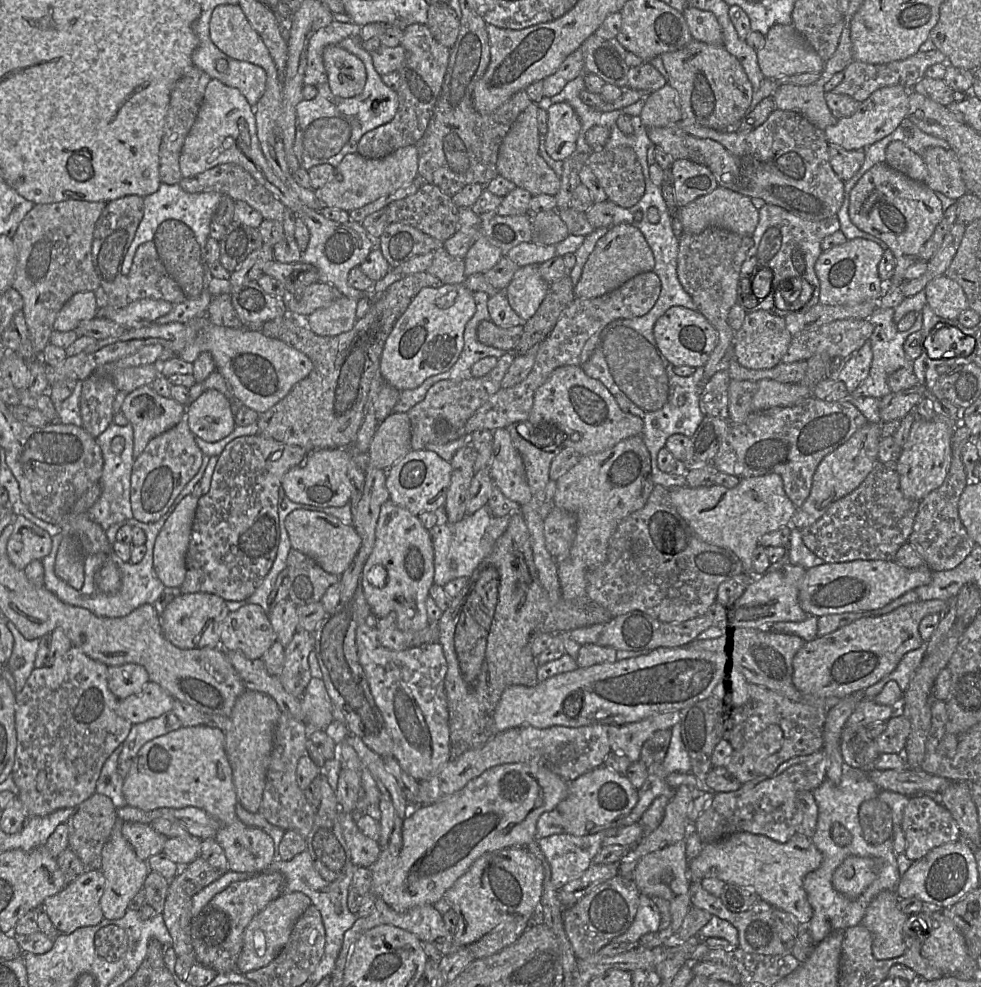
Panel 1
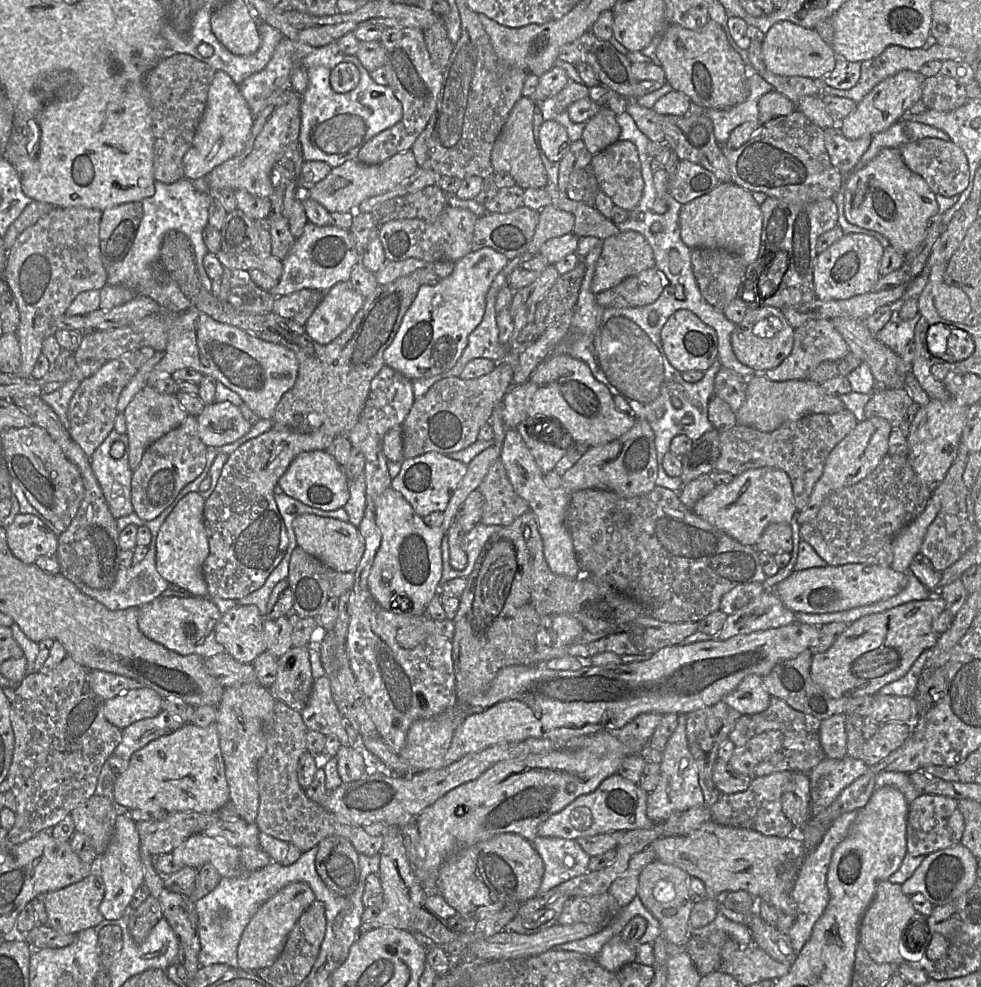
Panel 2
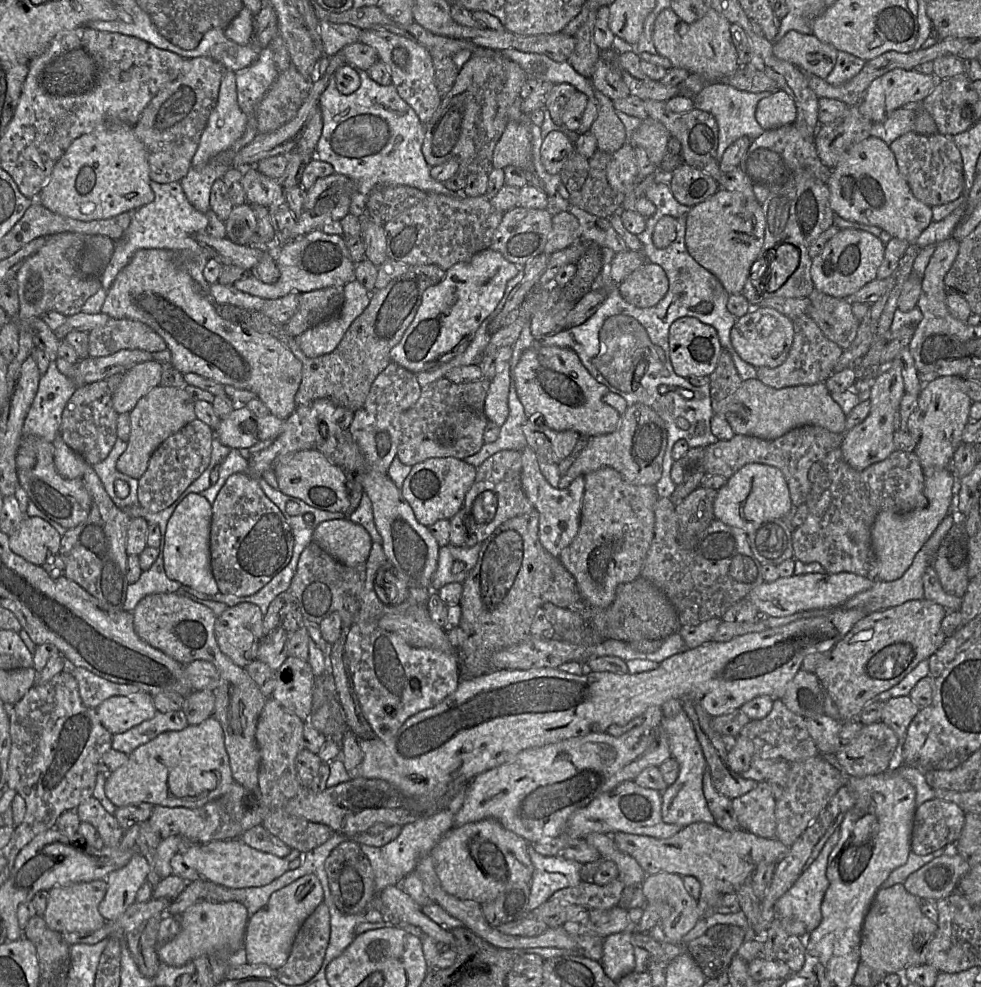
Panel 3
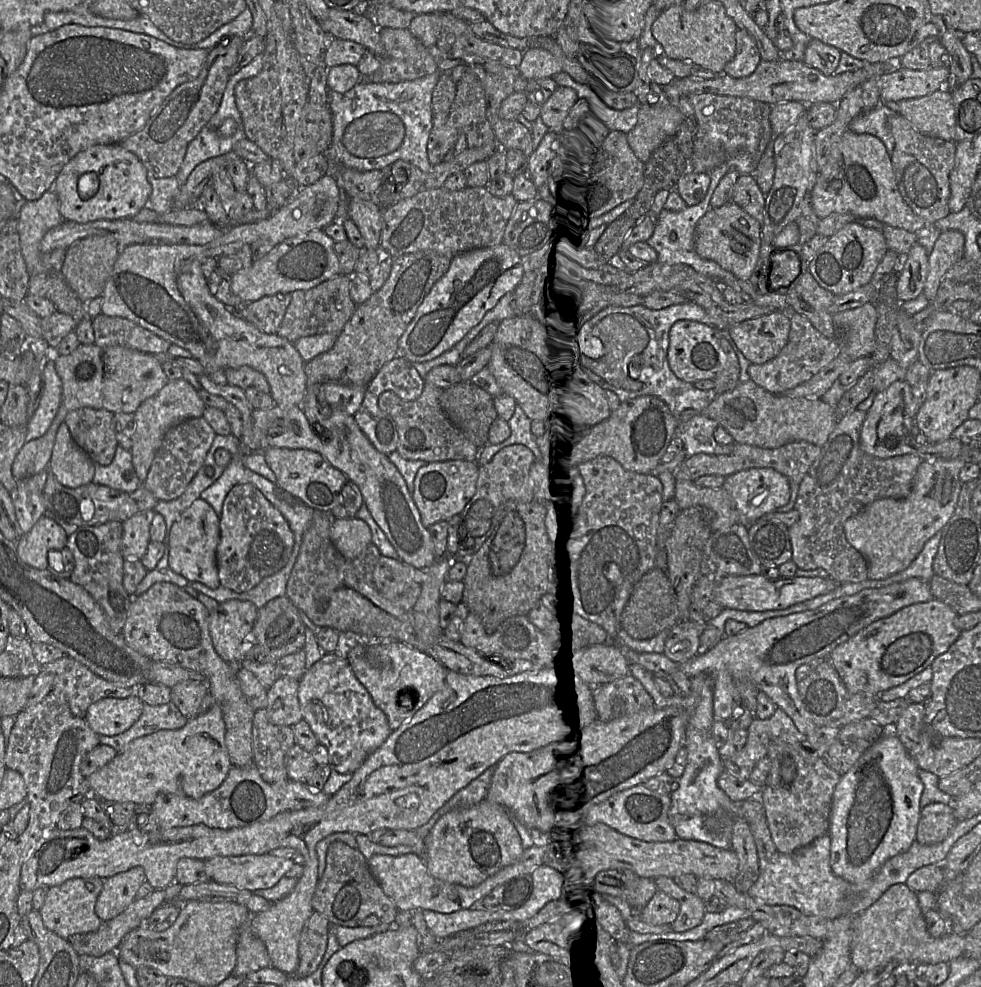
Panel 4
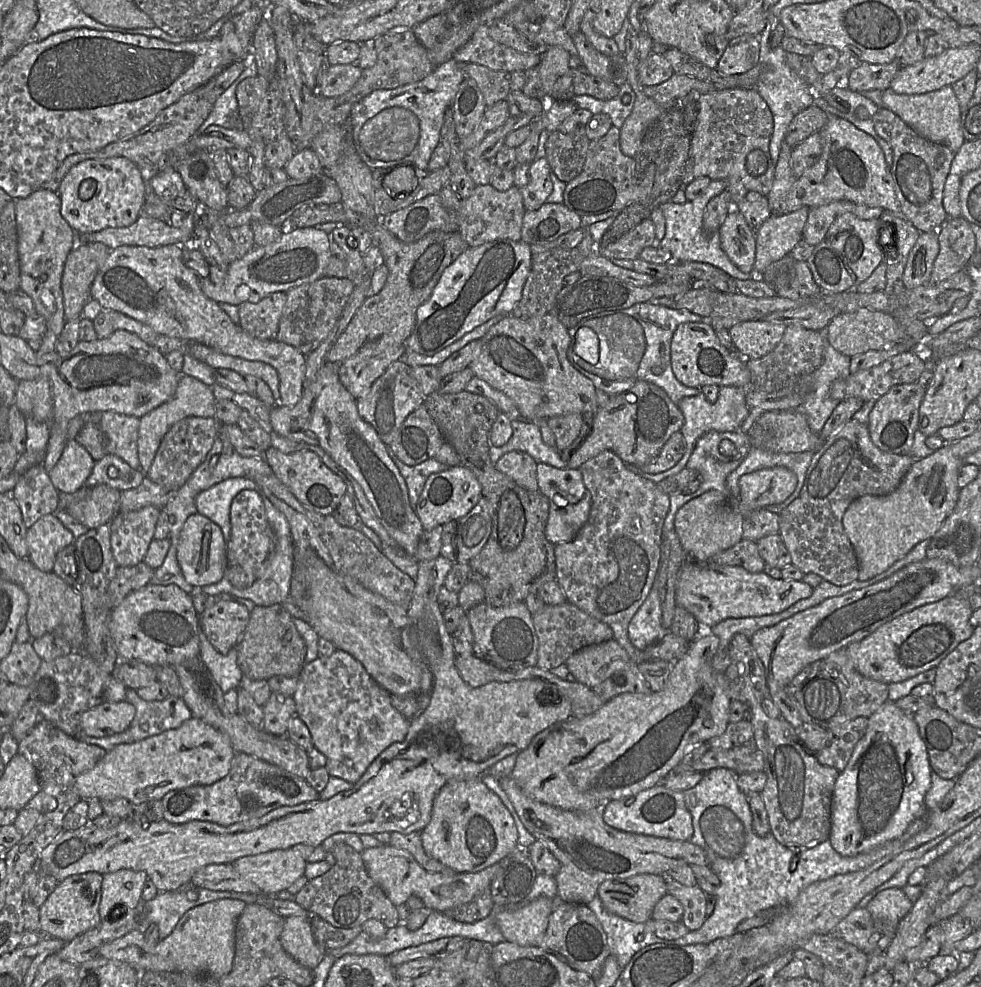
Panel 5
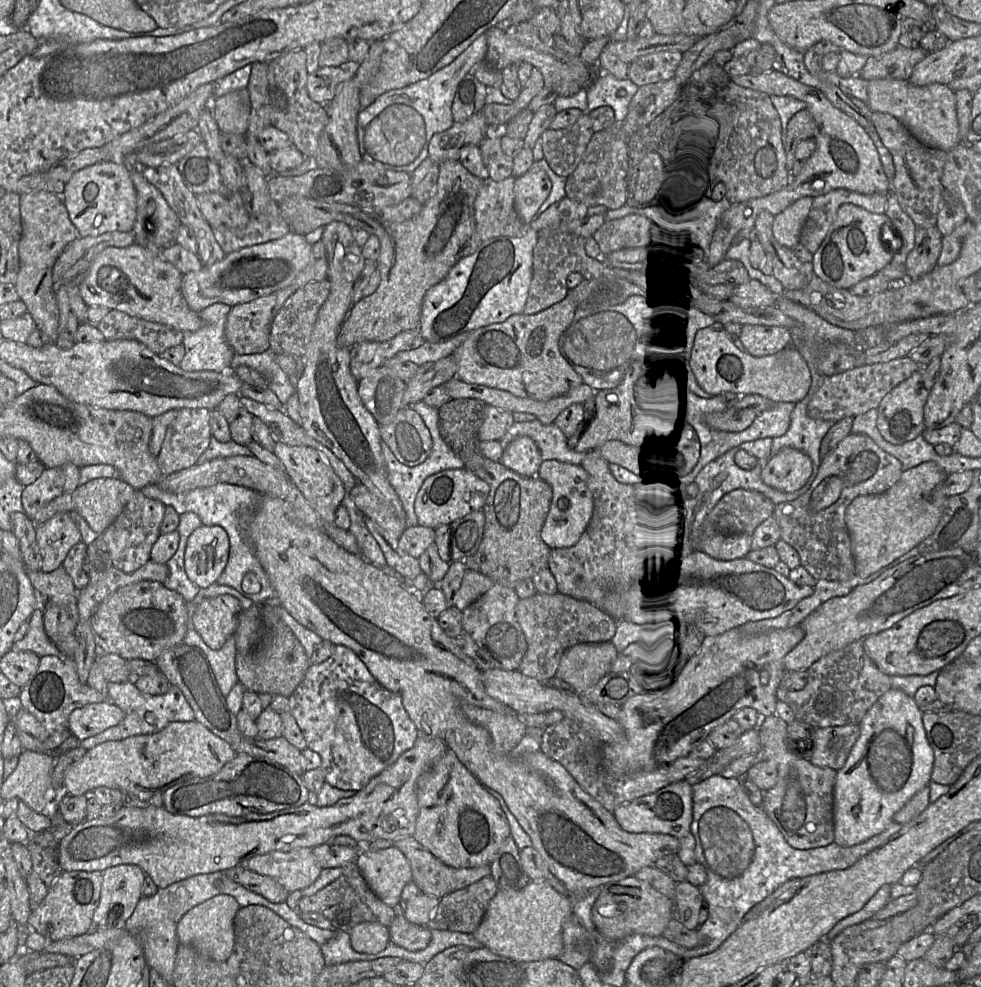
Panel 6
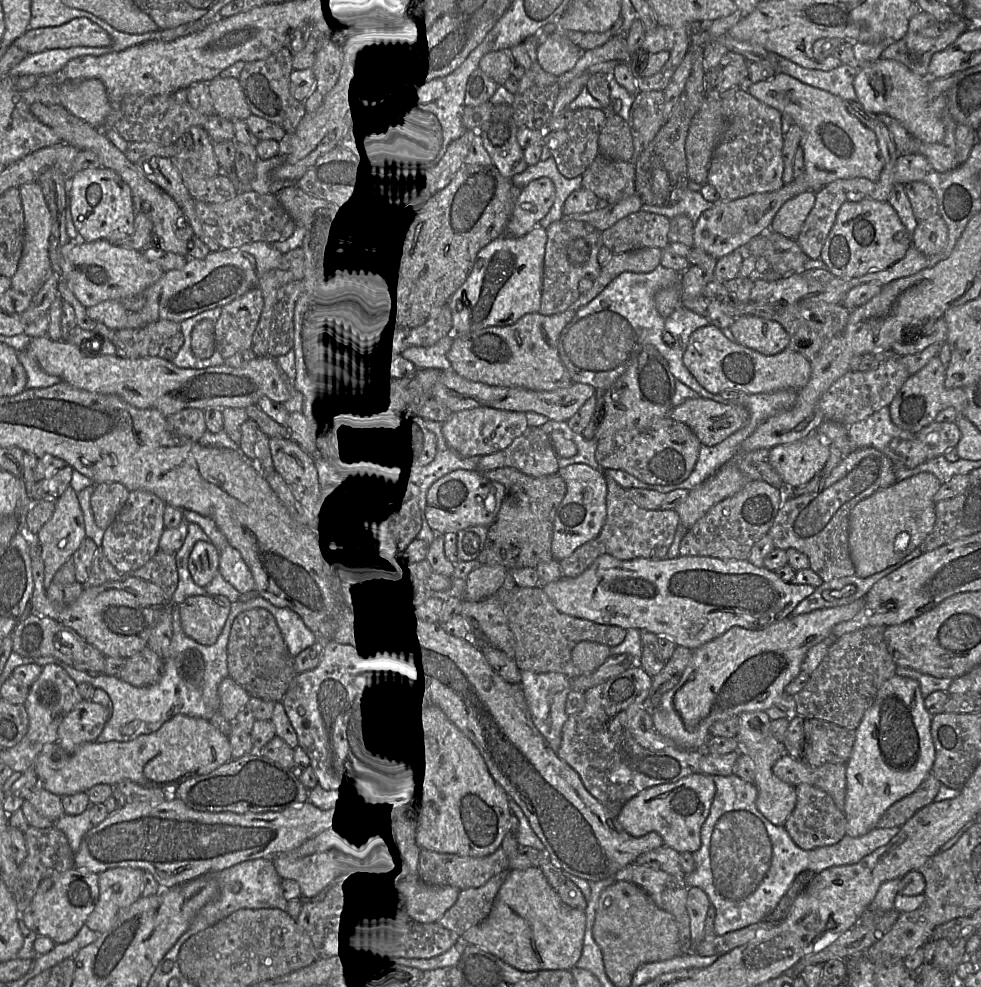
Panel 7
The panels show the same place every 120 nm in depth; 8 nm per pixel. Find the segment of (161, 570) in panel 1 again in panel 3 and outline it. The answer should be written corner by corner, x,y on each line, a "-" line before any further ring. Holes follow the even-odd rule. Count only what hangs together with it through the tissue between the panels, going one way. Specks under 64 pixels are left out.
200,494
187,495
168,520
163,549
164,570
167,577
206,595
215,595
219,592
211,570
211,520
212,505
209,501

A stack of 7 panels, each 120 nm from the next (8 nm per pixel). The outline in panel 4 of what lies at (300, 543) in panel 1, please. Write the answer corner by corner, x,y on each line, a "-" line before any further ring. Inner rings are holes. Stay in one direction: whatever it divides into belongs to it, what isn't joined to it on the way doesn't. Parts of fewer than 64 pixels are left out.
336,519
330,530
336,549
347,559
360,556
372,543
369,525
362,519

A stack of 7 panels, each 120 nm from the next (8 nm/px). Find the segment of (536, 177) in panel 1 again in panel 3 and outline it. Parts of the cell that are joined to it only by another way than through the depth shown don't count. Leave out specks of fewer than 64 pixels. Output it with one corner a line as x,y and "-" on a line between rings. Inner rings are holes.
508,121
493,152
493,167
513,165
528,171
533,166
529,123

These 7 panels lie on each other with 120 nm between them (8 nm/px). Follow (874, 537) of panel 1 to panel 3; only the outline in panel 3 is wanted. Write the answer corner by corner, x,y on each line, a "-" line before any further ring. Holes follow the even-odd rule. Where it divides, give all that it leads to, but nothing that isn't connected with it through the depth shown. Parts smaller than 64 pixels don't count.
836,447
832,451
830,451
823,459
815,462
810,467
808,471
808,478
811,483
811,489
805,501
808,507
808,515
803,524
794,528
793,532
791,533
794,549
793,559
799,560
803,563
818,562
825,568
827,573
850,572
869,579
878,579
879,564
871,543
871,528
877,515
881,511
908,513
913,510
924,508
928,502
924,494
924,473
918,456
914,452
894,451
884,460
876,462
865,468
864,470
856,470
845,461
841,448

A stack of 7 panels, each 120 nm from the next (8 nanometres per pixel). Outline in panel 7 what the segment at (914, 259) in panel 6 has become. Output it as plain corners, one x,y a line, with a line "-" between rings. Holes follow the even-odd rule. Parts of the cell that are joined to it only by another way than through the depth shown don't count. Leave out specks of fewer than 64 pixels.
939,213
918,221
912,233
912,245
926,256
941,254
947,244
948,229

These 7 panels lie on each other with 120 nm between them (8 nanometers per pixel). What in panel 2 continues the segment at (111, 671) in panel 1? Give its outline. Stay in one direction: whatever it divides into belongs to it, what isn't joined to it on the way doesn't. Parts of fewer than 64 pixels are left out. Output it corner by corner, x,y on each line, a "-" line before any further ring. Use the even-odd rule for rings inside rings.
88,670
87,682
92,691
104,700
143,687
134,679
100,670

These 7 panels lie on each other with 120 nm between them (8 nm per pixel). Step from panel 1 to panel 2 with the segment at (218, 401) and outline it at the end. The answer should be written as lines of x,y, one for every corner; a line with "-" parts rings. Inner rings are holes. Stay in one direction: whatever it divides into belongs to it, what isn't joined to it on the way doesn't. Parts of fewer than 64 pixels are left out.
230,401
206,404
196,416
201,440
209,447
219,447
243,437
251,424
243,417
239,406

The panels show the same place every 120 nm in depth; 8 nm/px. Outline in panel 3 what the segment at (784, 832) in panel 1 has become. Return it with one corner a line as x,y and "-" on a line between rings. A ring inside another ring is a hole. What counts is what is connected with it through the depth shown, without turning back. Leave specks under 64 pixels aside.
767,781
758,782
751,791
731,799
731,802
742,830
763,838
775,837
777,828
776,799

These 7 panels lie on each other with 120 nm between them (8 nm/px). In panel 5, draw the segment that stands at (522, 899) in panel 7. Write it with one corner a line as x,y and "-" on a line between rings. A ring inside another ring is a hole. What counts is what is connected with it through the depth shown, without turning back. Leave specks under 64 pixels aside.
540,896
517,908
502,908
496,914
496,923
506,941
539,947
553,910
553,899

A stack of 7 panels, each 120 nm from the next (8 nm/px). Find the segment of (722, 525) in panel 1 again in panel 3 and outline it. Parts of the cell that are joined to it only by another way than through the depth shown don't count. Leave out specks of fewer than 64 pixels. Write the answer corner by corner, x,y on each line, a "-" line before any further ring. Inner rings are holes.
750,463
729,477
717,490
713,512
716,520
749,534
765,522
775,518
783,519
791,506
790,492
783,473
771,465

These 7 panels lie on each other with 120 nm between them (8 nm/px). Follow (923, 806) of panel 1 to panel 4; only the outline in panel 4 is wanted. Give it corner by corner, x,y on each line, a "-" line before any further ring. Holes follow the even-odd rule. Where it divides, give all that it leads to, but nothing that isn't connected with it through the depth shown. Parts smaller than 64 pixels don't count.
930,803
921,809
916,841
922,845
941,842
957,822
949,804

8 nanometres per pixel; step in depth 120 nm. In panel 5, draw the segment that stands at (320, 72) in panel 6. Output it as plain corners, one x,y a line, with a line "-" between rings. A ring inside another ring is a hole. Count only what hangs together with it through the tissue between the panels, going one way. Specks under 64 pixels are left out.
354,64
330,65
321,83
313,91
327,98
349,91
361,76
361,69

